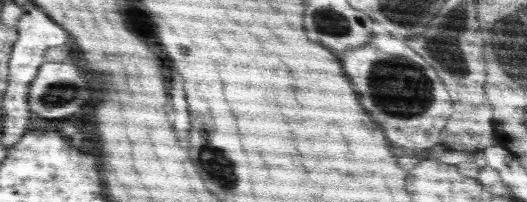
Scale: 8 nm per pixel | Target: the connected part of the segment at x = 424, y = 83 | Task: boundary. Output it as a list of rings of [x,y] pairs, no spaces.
[[[377,32],[367,44],[342,55],[342,63],[346,75],[350,77],[350,83],[354,83],[354,89],[360,95],[360,105],[378,121],[378,125],[382,125],[386,137],[392,139],[396,145],[408,147],[410,153],[420,153],[422,149],[438,145],[438,135],[446,127],[448,117],[452,115],[452,101],[444,85],[440,83],[436,71],[402,39],[385,32]]]

